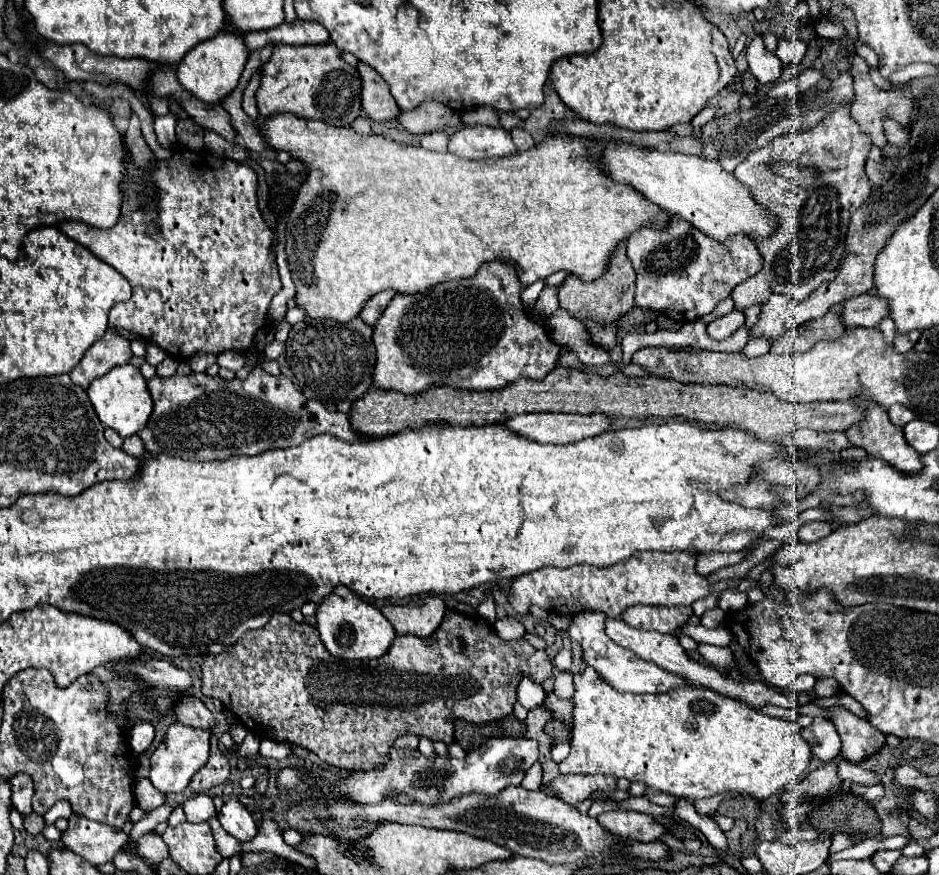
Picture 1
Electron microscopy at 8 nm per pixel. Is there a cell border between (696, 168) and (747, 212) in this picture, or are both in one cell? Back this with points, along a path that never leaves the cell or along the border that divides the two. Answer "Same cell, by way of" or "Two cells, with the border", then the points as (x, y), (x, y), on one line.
Same cell, by way of (737, 203)

